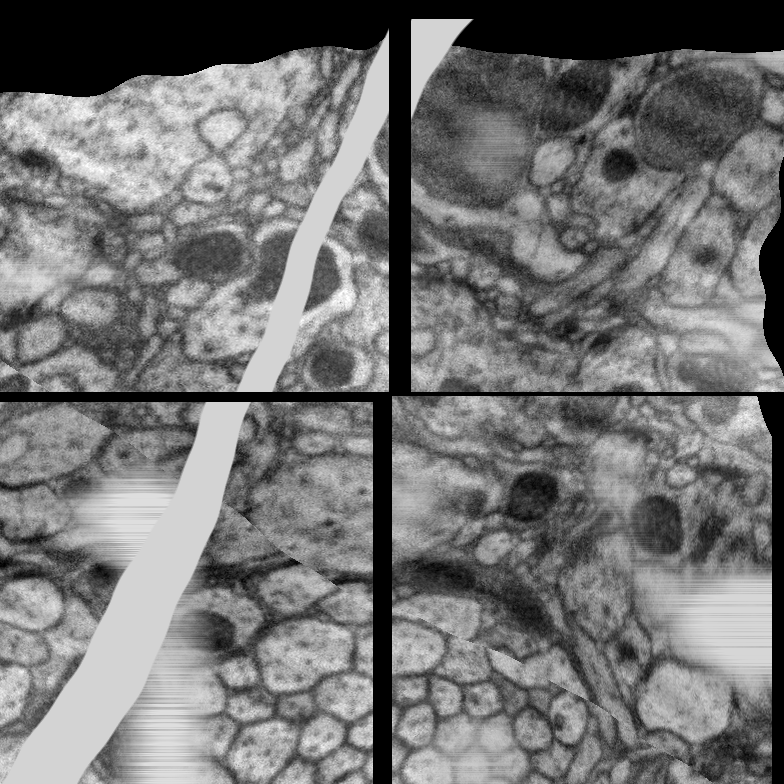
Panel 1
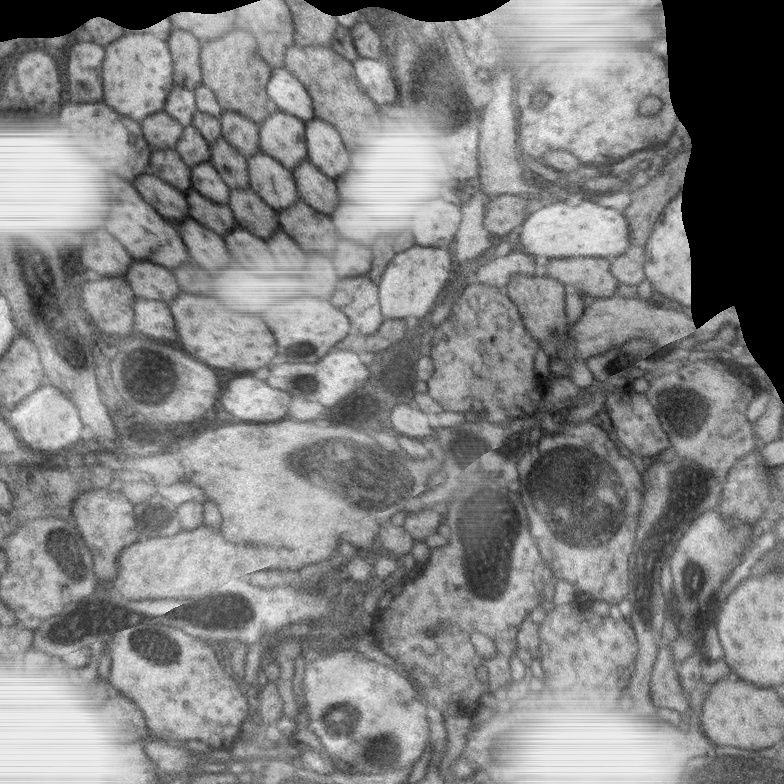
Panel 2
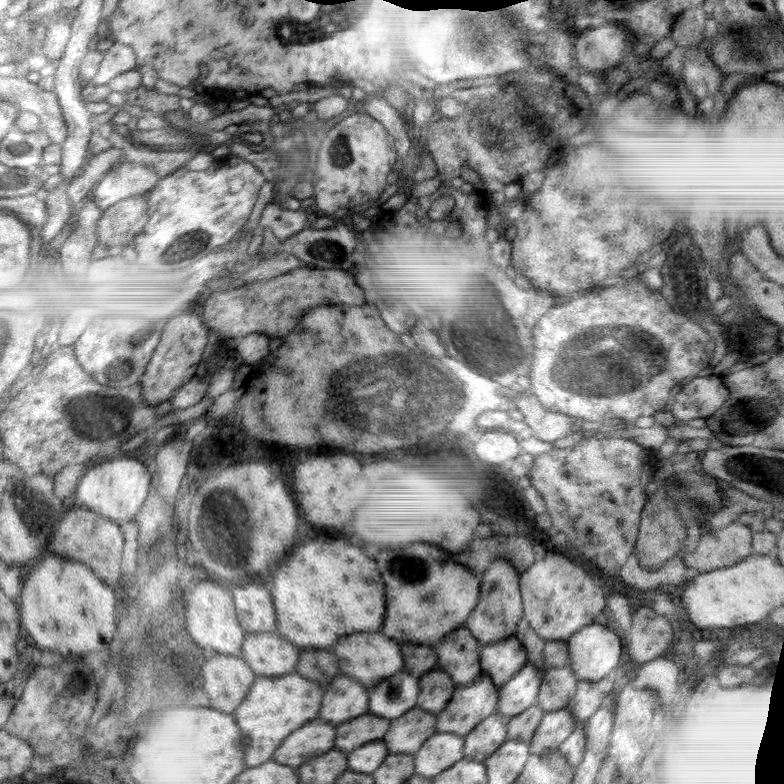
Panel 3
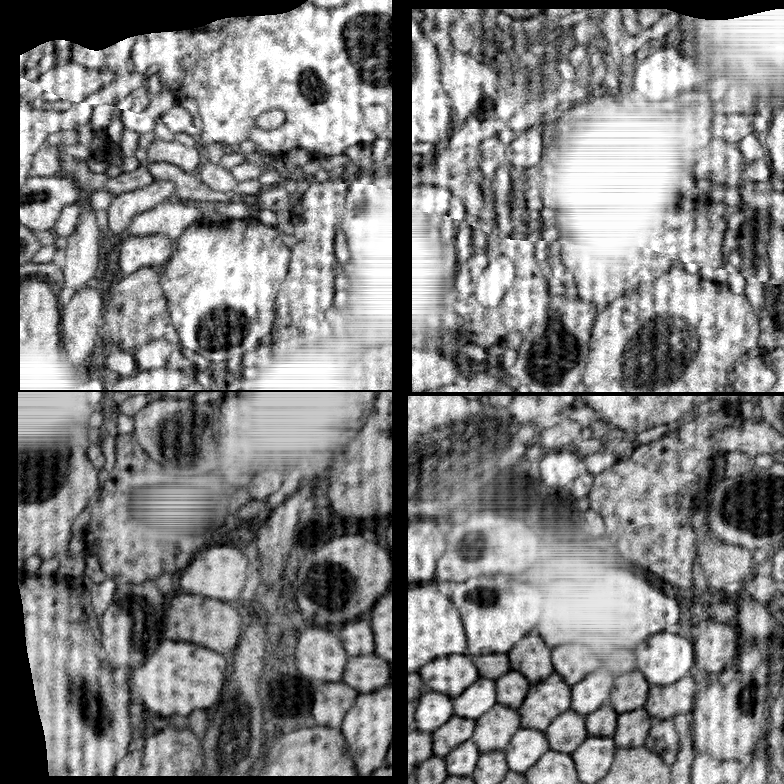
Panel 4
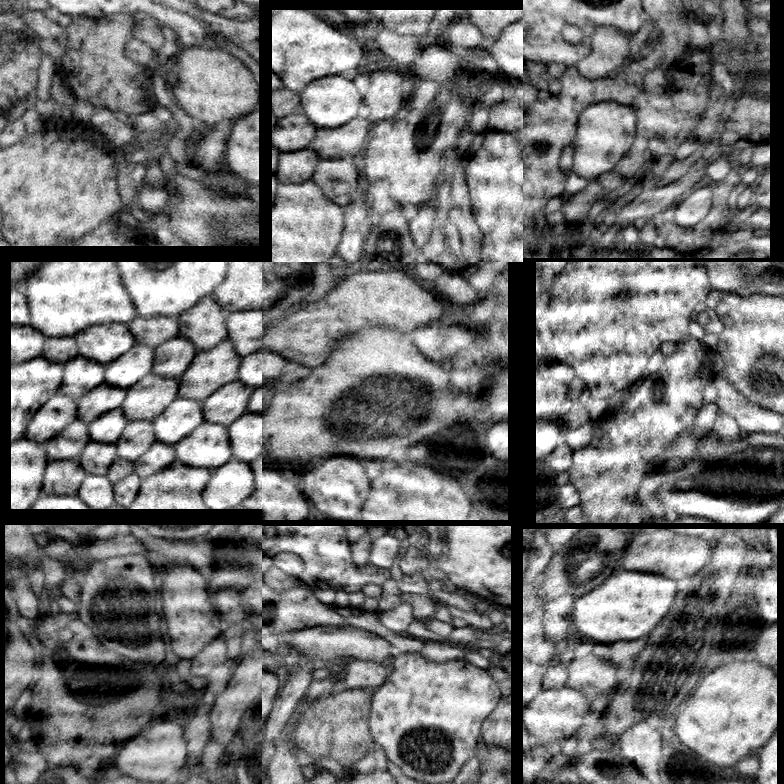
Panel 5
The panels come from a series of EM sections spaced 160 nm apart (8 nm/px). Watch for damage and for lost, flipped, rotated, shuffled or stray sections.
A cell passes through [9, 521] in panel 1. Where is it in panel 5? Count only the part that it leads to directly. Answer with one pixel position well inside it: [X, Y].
[194, 624]

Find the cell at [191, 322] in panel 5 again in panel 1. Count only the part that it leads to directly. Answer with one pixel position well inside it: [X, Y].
[445, 695]

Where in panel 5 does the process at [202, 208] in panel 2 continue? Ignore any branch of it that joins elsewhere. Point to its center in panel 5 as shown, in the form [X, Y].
[99, 400]

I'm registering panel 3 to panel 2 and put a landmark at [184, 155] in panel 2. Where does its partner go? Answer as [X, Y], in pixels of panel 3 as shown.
[342, 781]

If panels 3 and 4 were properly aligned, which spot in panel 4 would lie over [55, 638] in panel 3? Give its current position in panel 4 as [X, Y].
[174, 700]

